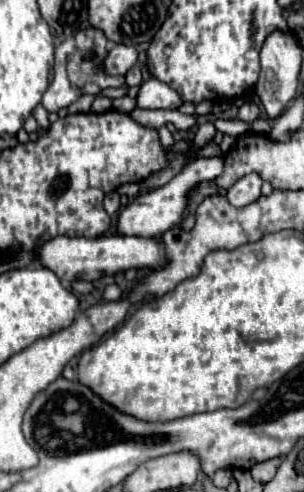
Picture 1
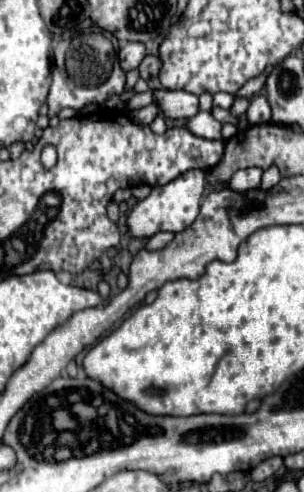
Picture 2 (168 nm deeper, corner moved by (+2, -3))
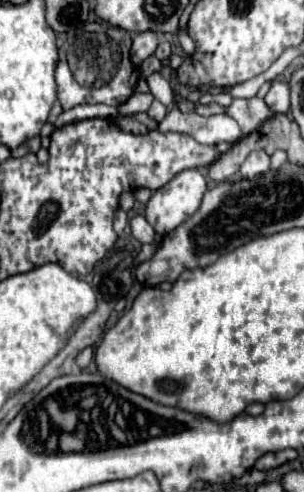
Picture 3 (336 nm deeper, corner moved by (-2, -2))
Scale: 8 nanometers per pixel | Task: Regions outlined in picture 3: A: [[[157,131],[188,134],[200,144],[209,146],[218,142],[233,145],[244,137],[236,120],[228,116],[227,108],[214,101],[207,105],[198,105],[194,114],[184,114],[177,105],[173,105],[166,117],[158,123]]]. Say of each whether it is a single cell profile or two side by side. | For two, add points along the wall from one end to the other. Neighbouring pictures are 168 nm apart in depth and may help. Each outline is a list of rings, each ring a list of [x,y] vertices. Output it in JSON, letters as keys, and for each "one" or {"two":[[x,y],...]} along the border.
{"A":{"two":[[195,113],[202,115],[226,113]]}}

